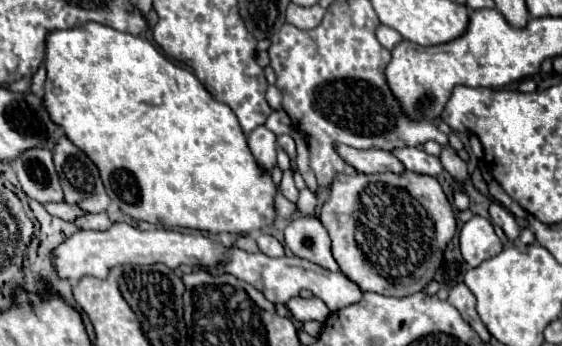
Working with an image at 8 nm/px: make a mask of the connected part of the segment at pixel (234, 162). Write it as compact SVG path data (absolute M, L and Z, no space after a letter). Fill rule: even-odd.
M94 21L84 23L82 27L50 31L46 35L44 67L46 67L46 83L44 83L42 101L44 101L44 107L50 115L50 119L58 127L62 127L66 137L92 159L92 163L100 171L100 179L106 187L108 197L112 199L112 203L116 203L122 209L122 213L130 215L132 219L148 221L154 225L200 229L200 231L210 231L210 233L250 233L250 231L258 231L264 225L270 225L274 221L276 213L274 213L272 201L274 201L276 187L274 187L270 175L260 171L260 167L256 165L256 161L248 149L246 137L244 137L232 109L228 105L212 99L210 93L204 89L204 85L194 77L194 73L189 68L182 68L170 59L168 61L148 39L116 31L108 25L94 23Z

